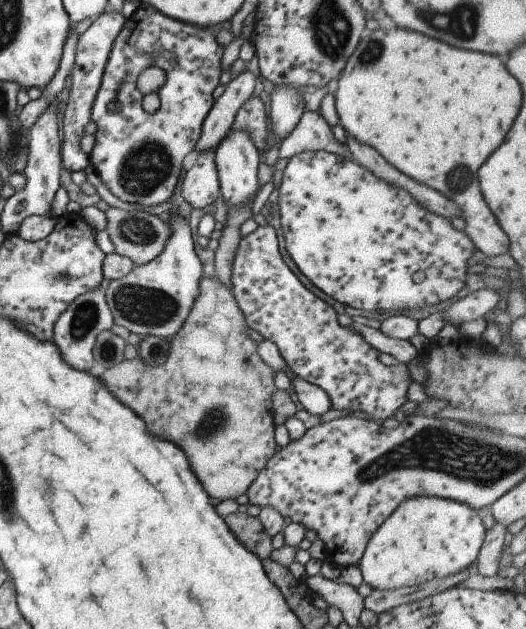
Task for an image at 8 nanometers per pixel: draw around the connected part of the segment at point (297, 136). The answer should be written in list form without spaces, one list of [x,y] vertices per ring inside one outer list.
[[[305,111],[301,114],[297,127],[277,147],[273,159],[270,161],[271,166],[275,170],[278,160],[307,151],[327,151],[327,153],[343,155],[343,157],[353,160],[353,153],[348,145],[338,141],[331,133],[331,126],[318,112]]]

